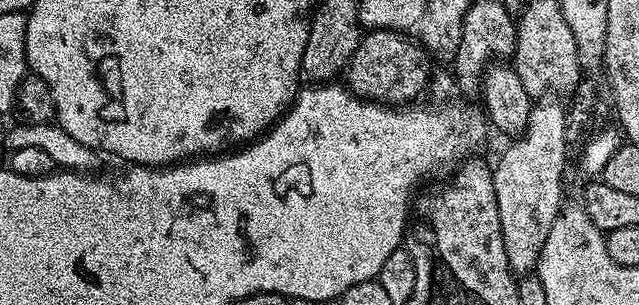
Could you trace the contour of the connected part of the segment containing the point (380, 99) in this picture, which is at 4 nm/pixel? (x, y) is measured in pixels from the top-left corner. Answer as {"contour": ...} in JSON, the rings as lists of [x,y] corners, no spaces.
{"contour":[[[369,30],[354,49],[354,57],[346,72],[346,86],[360,99],[385,105],[408,105],[428,87],[432,63],[427,51],[399,31]]]}

